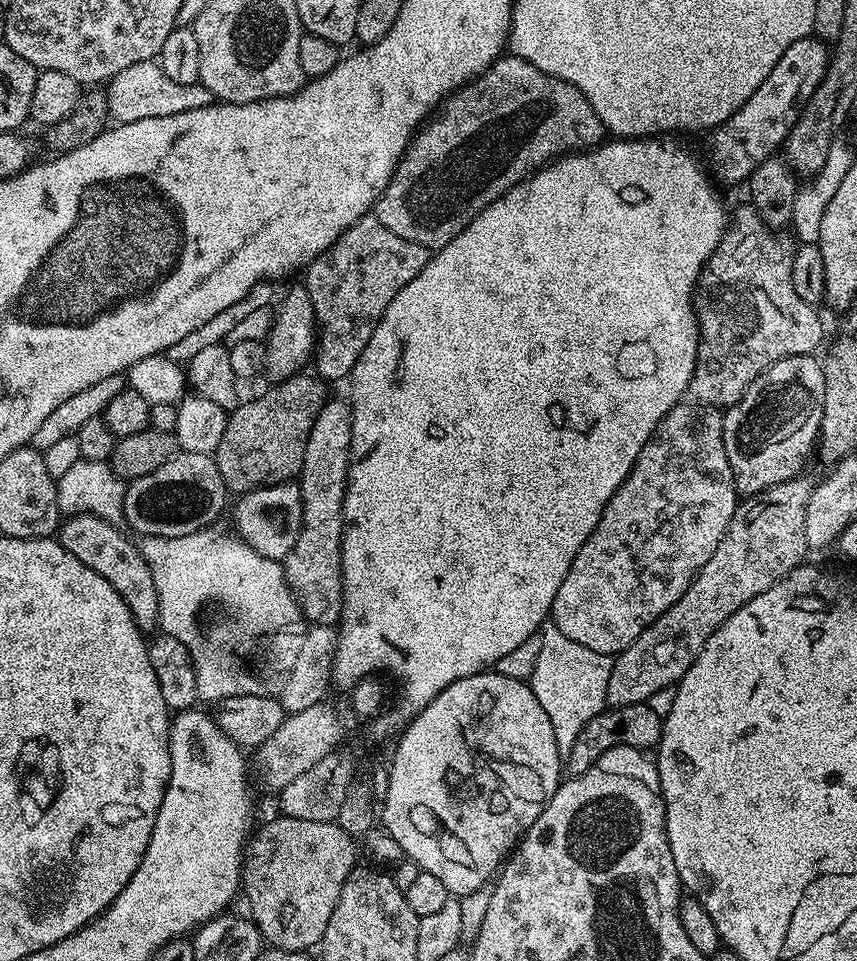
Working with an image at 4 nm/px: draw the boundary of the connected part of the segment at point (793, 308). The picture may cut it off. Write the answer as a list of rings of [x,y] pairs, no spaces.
[[[745,206],[736,212],[732,224],[727,225],[726,231],[720,238],[720,245],[712,252],[712,257],[704,263],[704,268],[700,271],[698,281],[698,295],[695,297],[694,304],[698,309],[698,319],[700,321],[700,349],[698,350],[698,358],[696,359],[696,372],[692,376],[691,395],[699,403],[710,404],[713,408],[727,410],[733,404],[737,404],[746,394],[746,390],[754,383],[762,373],[765,372],[774,362],[778,362],[782,358],[790,358],[791,356],[806,356],[815,353],[816,347],[824,340],[824,324],[820,321],[820,316],[815,307],[806,302],[802,302],[802,298],[798,298],[798,294],[794,291],[794,278],[792,277],[792,253],[794,251],[794,240],[791,235],[781,234],[779,231],[768,227],[768,223],[756,213],[755,208]]]

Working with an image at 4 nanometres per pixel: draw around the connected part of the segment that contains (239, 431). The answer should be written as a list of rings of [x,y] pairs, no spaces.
[[[297,374],[285,380],[273,383],[269,392],[256,396],[253,400],[237,403],[231,409],[226,431],[222,434],[222,442],[218,442],[214,459],[224,479],[224,487],[236,494],[253,492],[259,488],[269,488],[275,484],[287,484],[295,481],[302,470],[302,458],[306,454],[306,438],[310,438],[310,430],[329,399],[325,381],[315,374]]]

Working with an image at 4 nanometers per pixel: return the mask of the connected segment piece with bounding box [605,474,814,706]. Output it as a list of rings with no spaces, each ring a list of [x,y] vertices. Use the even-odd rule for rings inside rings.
[[[804,474],[795,476],[793,480],[770,486],[765,492],[757,492],[737,503],[730,518],[730,526],[726,526],[726,534],[722,534],[722,542],[718,542],[718,550],[710,554],[710,562],[702,566],[686,594],[682,594],[682,598],[678,598],[678,602],[674,602],[674,606],[670,606],[666,614],[662,614],[650,627],[642,630],[642,634],[634,638],[632,645],[619,652],[612,660],[605,696],[609,705],[643,704],[652,694],[657,694],[658,690],[679,684],[702,646],[706,646],[710,634],[714,634],[714,630],[718,630],[722,622],[730,618],[730,614],[758,598],[758,594],[770,590],[770,586],[774,586],[805,563],[804,555],[809,555],[810,552],[806,538],[806,506],[814,487],[813,481],[808,481],[806,477]]]

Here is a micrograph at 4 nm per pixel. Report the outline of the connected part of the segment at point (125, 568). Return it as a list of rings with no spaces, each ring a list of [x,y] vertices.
[[[97,516],[67,517],[58,529],[58,539],[66,551],[74,554],[78,562],[82,562],[82,566],[90,566],[94,574],[102,574],[102,578],[106,578],[106,582],[110,582],[110,586],[118,590],[141,632],[151,634],[152,631],[157,631],[160,619],[154,574],[150,574],[146,558],[142,558],[139,547],[133,541],[131,544],[111,521]]]

